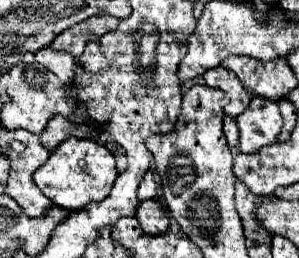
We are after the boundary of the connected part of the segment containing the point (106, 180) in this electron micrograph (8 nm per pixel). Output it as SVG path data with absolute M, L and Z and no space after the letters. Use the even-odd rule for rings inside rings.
M68 138L50 152L48 162L42 164L32 178L42 194L48 196L56 206L66 210L82 210L90 202L102 202L110 194L116 176L116 160L106 146L86 138Z

